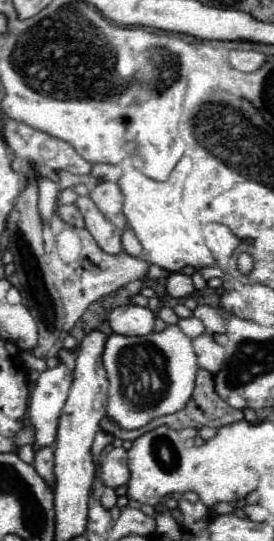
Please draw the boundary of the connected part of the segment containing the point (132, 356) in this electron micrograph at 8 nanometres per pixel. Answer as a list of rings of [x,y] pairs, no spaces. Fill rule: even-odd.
[[[167,326],[163,332],[137,338],[111,334],[105,342],[103,366],[109,376],[107,416],[129,430],[141,428],[157,416],[181,410],[193,394],[195,374],[199,370],[193,340],[179,326]]]

